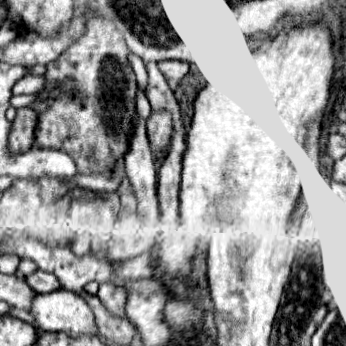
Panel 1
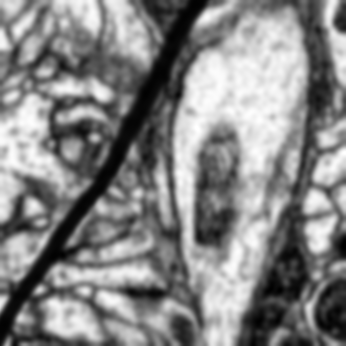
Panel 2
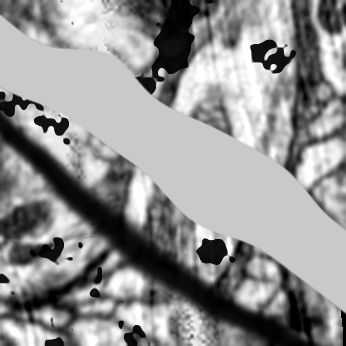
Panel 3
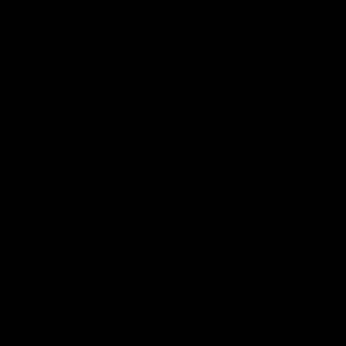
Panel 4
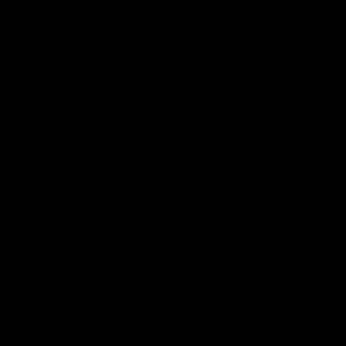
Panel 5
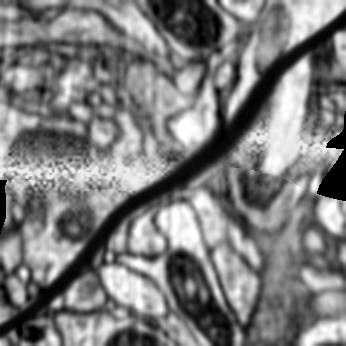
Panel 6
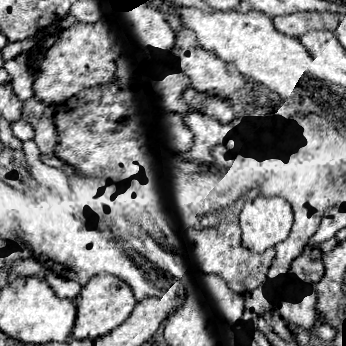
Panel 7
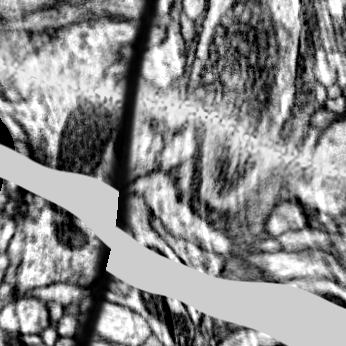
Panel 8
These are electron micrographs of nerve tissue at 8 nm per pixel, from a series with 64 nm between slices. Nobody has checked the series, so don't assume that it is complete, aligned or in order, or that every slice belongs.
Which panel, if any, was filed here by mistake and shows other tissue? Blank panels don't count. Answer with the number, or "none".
7

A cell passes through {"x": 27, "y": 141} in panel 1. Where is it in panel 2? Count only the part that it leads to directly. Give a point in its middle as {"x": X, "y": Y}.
{"x": 72, "y": 145}

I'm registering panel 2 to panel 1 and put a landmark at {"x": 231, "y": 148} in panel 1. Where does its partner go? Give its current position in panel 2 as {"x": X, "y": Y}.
{"x": 221, "y": 132}

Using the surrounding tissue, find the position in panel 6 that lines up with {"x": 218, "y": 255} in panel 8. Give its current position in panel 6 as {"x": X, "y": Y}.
{"x": 260, "y": 283}

